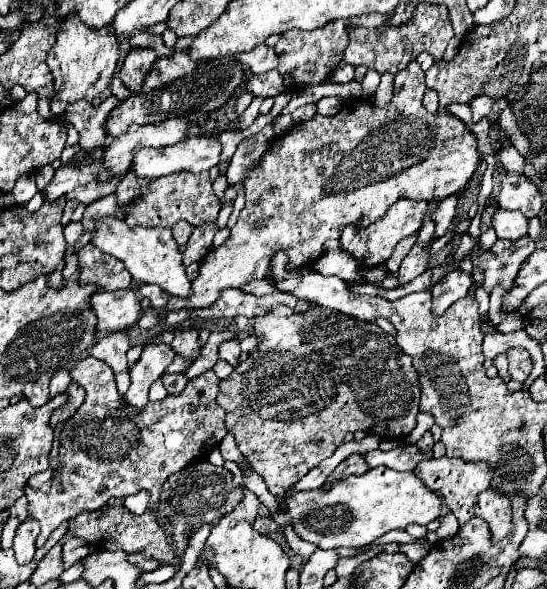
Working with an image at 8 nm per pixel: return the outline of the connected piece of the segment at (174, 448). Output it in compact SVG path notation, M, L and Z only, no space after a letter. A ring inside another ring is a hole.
M85 358L75 364L71 370L73 381L79 386L87 388L87 398L83 406L65 422L65 428L59 438L59 466L55 474L55 482L51 484L49 494L25 486L24 493L27 498L29 518L35 518L39 524L61 524L83 510L99 510L107 504L113 496L129 496L131 492L139 492L141 488L153 492L155 502L159 500L163 482L177 470L185 468L193 458L203 456L207 450L217 446L223 436L227 434L225 428L225 410L217 404L215 396L219 390L219 378L213 370L189 380L187 388L181 394L169 394L165 400L149 402L145 408L137 410L117 392L115 374L113 370L97 358Z

